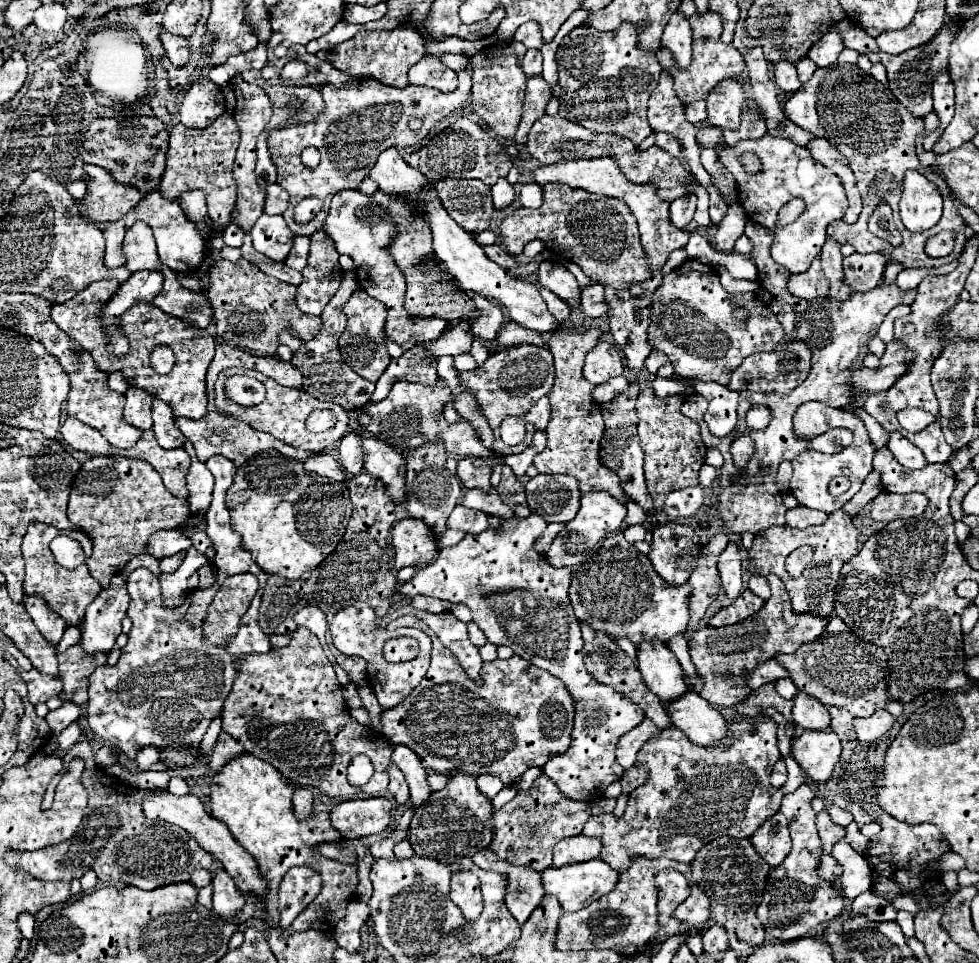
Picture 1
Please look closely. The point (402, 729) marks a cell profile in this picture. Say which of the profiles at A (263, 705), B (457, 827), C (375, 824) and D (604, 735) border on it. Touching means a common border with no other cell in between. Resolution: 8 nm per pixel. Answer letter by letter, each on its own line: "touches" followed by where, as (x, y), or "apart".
A: touches (388, 739)
B: touches (464, 773)
C: apart
D: touches (569, 695)

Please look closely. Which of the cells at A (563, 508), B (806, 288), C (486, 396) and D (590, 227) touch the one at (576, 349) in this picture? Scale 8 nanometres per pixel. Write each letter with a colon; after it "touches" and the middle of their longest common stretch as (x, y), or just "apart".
A: touches (567, 475)
B: apart
C: touches (554, 371)
D: apart

